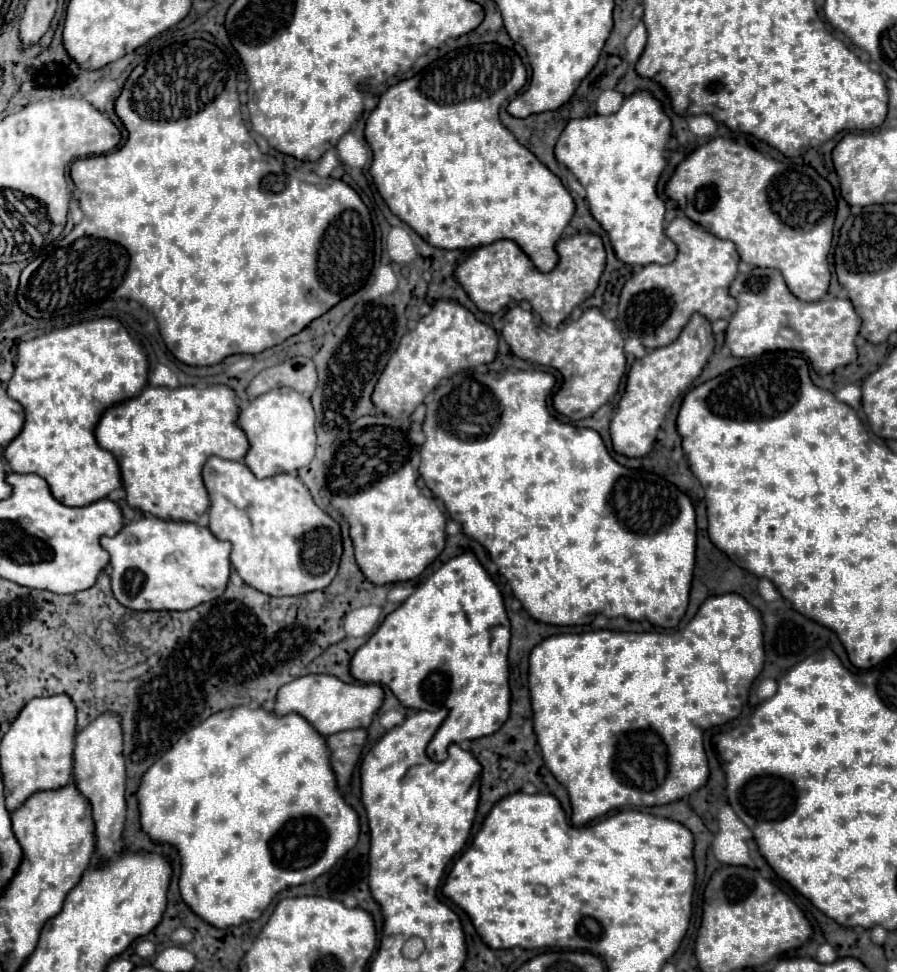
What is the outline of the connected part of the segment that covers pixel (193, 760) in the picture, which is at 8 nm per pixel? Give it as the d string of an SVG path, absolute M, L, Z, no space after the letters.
M229 708L229 710L221 710L209 716L197 728L185 732L185 736L181 736L181 740L161 760L157 760L157 764L153 764L149 772L145 772L137 788L137 800L139 800L139 822L141 822L143 832L155 844L169 844L177 848L179 852L179 858L181 858L179 894L183 902L207 924L221 930L257 920L277 892L313 882L317 876L325 874L343 854L347 854L357 844L357 838L359 838L359 818L355 810L347 806L343 796L337 792L335 776L333 776L333 770L329 768L329 750L327 750L325 738L317 734L315 728L299 714L287 714L287 716L277 718L271 712L265 712L261 708L255 708L255 710Z

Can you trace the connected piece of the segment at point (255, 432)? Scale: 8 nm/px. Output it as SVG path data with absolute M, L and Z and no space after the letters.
M273 388L255 400L247 408L239 410L239 428L247 434L249 452L245 454L245 466L257 476L267 478L281 472L293 474L307 466L315 456L315 420L313 406L307 396L301 396L293 388Z

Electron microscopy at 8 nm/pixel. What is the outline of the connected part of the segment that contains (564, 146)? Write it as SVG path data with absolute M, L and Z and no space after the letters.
M639 92L621 104L619 112L609 116L591 116L569 120L555 144L555 158L559 164L565 164L567 170L585 186L587 202L591 216L607 232L613 252L619 262L629 266L647 266L647 264L669 264L675 260L677 248L663 234L663 214L665 202L657 194L657 180L665 168L665 144L671 138L671 120L663 114L661 104L649 94Z

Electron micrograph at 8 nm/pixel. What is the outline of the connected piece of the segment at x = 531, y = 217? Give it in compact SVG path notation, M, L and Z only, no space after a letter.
M479 44L479 46L465 46L465 48L445 54L443 58L429 64L421 74L415 74L409 80L397 82L385 94L381 94L377 108L371 112L371 116L367 118L367 124L365 124L365 140L373 150L373 162L371 162L369 172L373 176L377 192L381 194L381 198L385 200L389 210L397 218L401 218L405 224L409 224L427 244L431 244L435 248L445 248L445 250L471 250L471 248L477 248L483 244L491 244L493 240L507 238L507 240L513 240L531 258L531 262L535 264L535 268L539 272L549 272L557 264L555 244L561 238L561 232L565 230L565 226L569 224L569 220L575 212L575 202L573 202L571 194L563 188L561 180L555 174L551 174L549 168L543 166L525 146L521 146L515 140L515 136L509 130L505 130L499 122L499 106L505 100L513 98L523 88L525 82L527 82L525 66L511 48L505 48L499 44Z

